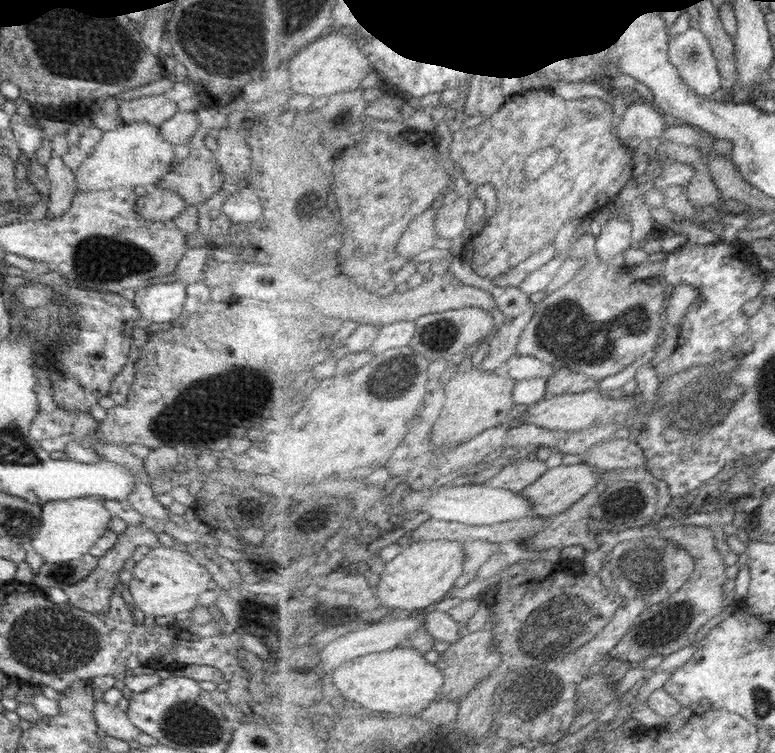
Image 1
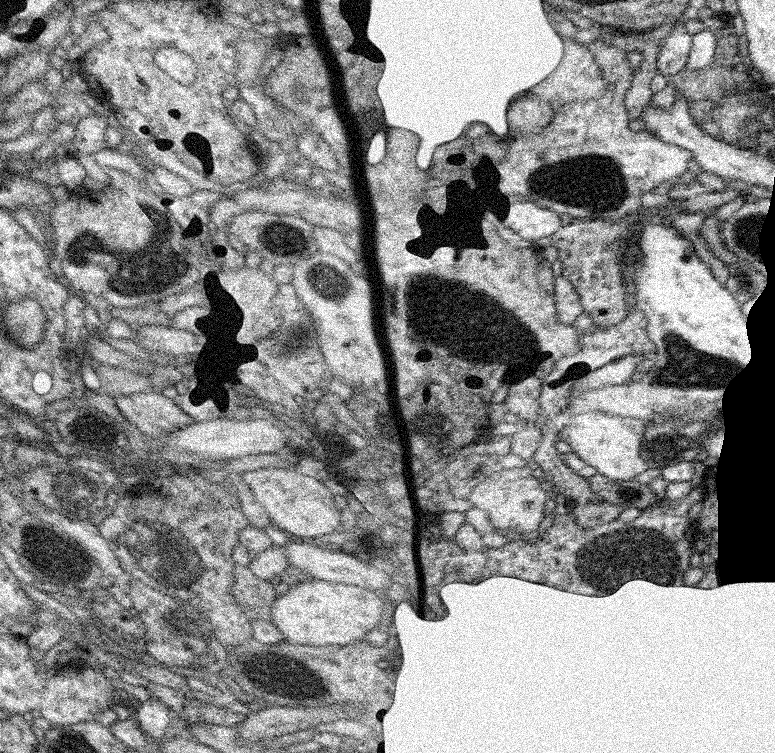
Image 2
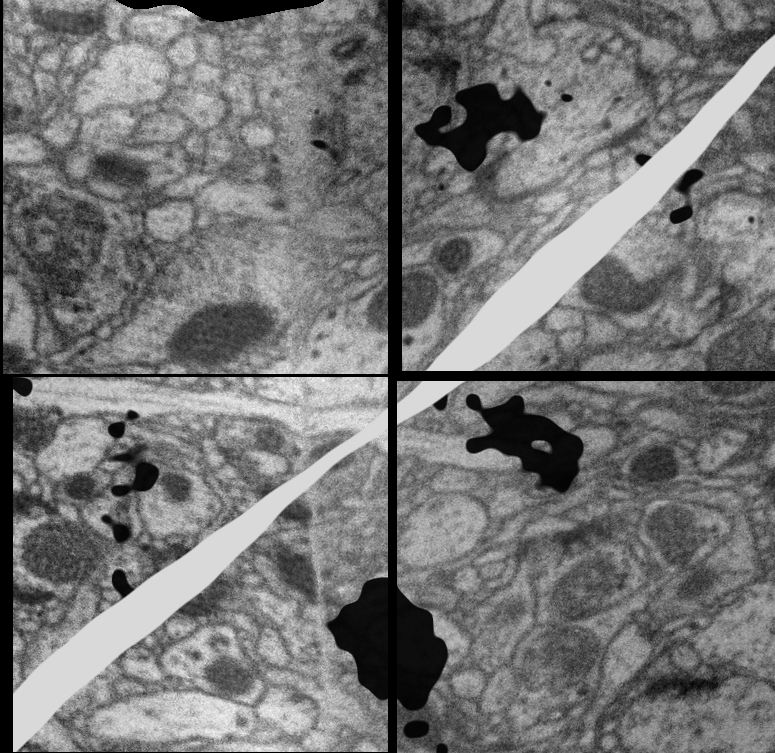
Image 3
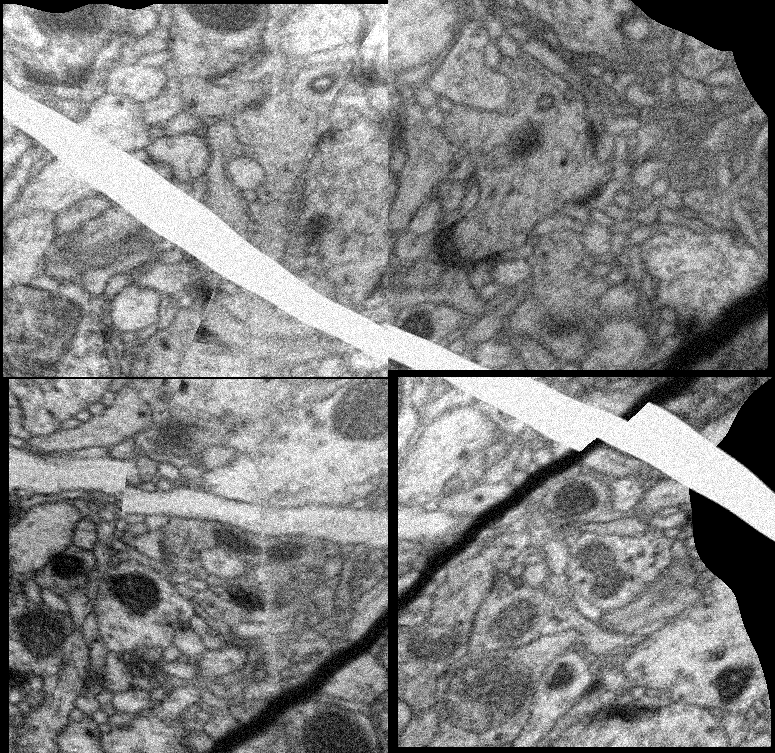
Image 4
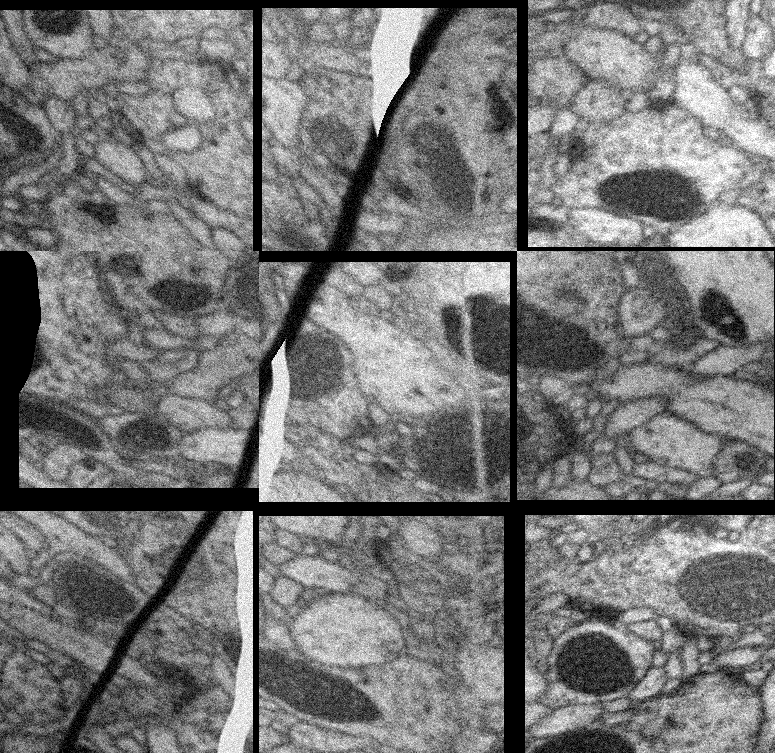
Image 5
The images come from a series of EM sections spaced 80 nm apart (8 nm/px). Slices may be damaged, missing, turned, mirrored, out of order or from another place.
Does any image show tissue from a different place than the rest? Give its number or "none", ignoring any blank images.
none

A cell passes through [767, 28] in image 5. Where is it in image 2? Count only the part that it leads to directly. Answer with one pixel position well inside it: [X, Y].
[674, 56]

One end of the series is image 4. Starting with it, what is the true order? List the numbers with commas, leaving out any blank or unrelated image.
4, 3, 1, 2, 5

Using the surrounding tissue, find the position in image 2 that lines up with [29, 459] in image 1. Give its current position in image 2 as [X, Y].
[658, 380]

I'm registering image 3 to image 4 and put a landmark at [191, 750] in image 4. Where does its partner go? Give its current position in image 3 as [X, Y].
[241, 673]

